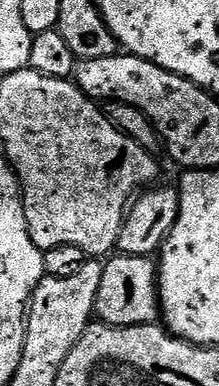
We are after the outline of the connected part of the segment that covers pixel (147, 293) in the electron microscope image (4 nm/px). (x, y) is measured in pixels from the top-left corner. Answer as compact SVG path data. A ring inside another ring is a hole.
M114 254L105 263L103 277L99 281L95 315L100 322L112 327L134 327L144 323L157 323L159 319L158 264L152 258L143 255Z

